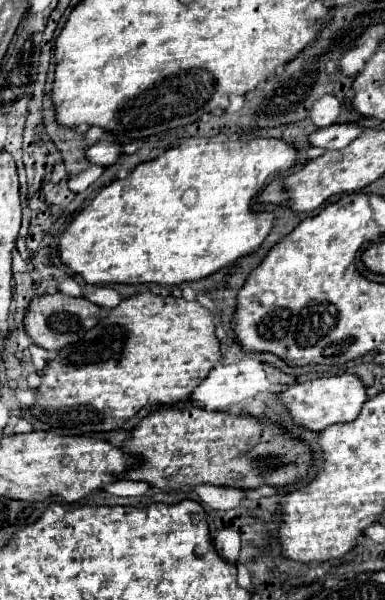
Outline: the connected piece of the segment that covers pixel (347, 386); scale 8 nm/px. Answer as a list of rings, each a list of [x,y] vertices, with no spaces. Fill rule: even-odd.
[[[343,374],[343,376],[331,376],[331,378],[315,378],[307,380],[301,384],[293,384],[287,390],[277,394],[279,402],[287,408],[293,426],[297,428],[309,428],[313,432],[321,432],[331,424],[345,424],[353,422],[357,418],[361,406],[367,400],[365,386],[363,382],[353,376],[353,374]]]

